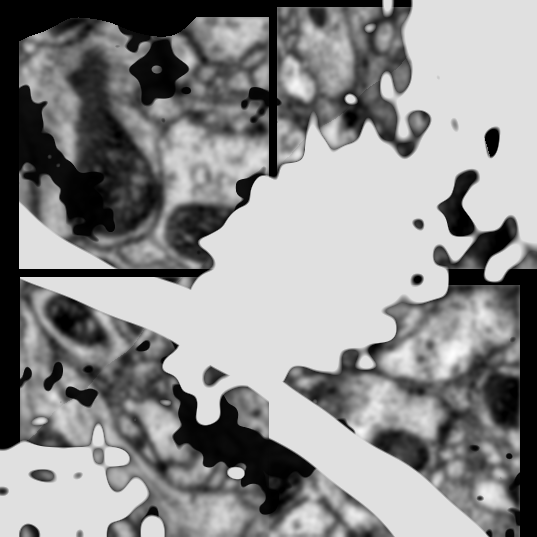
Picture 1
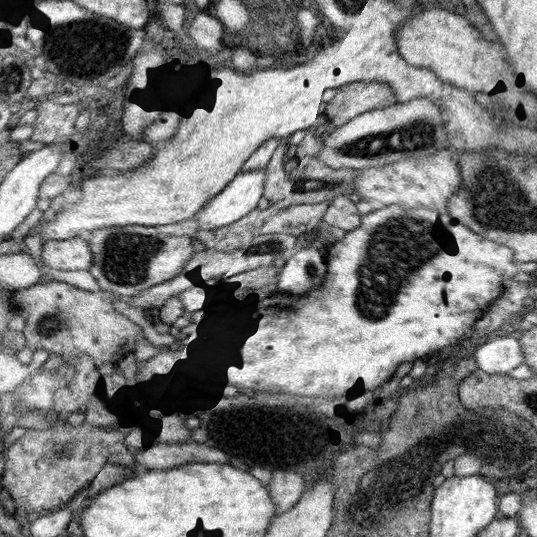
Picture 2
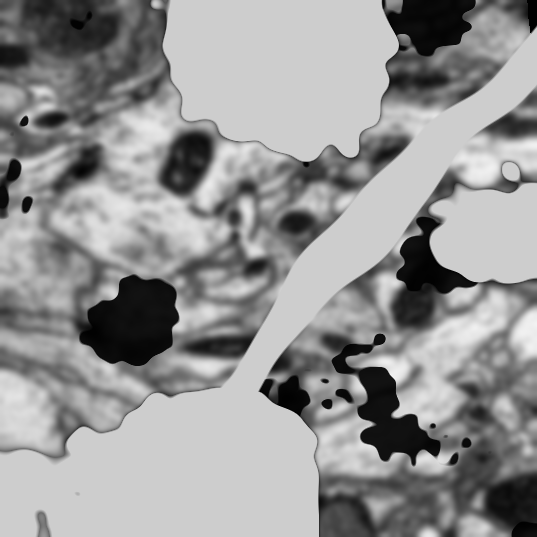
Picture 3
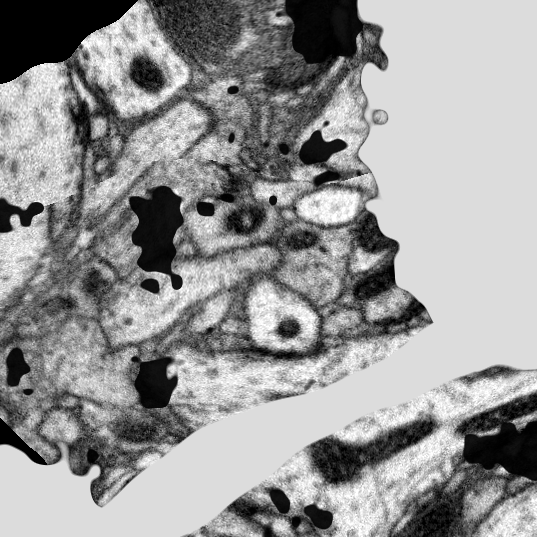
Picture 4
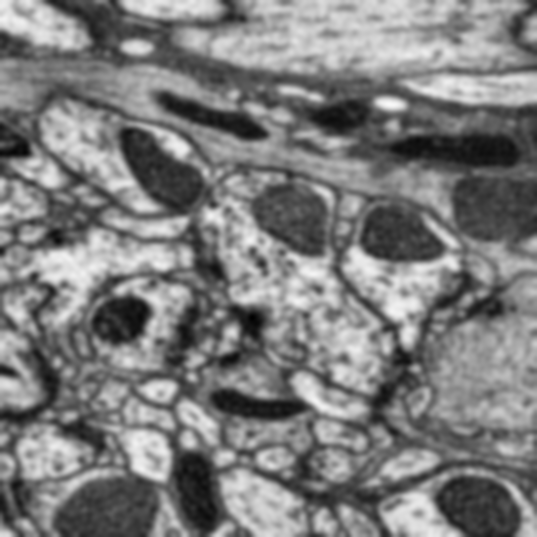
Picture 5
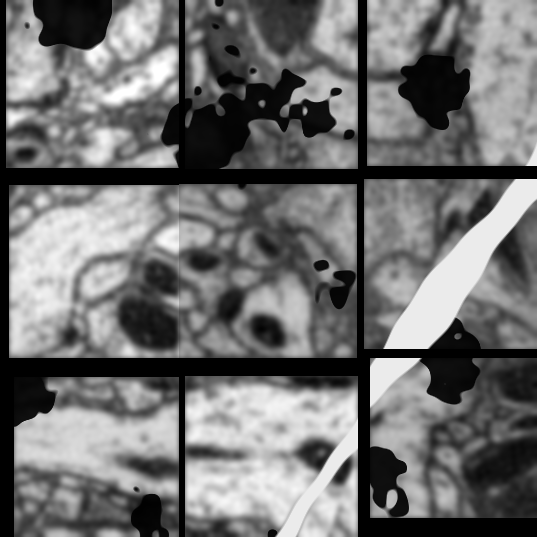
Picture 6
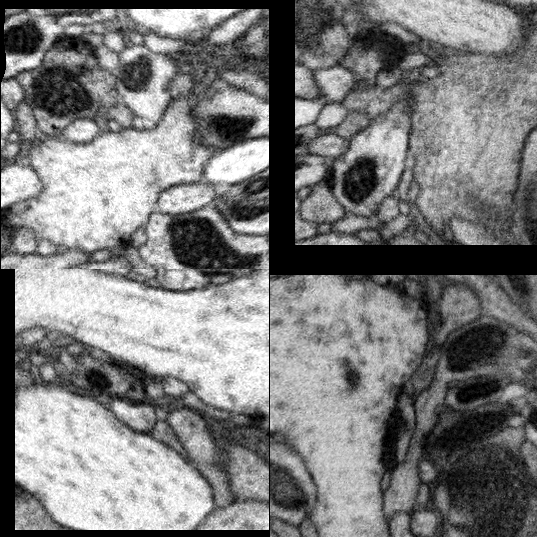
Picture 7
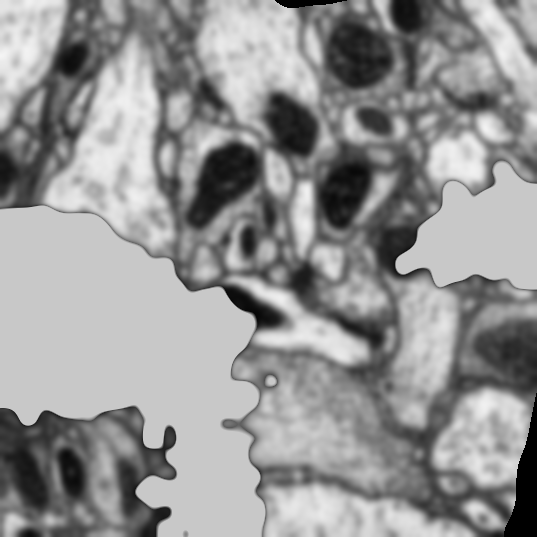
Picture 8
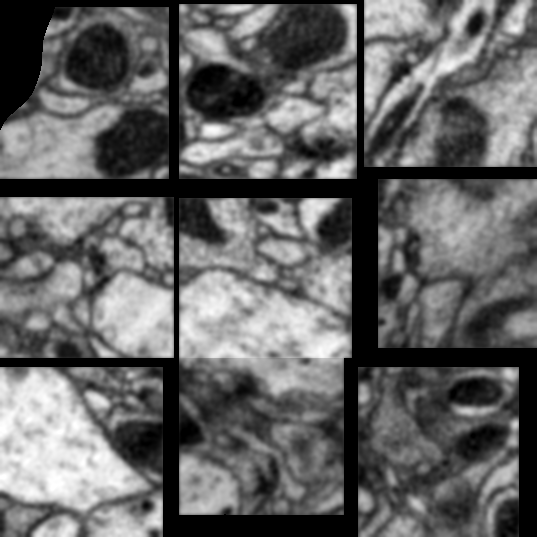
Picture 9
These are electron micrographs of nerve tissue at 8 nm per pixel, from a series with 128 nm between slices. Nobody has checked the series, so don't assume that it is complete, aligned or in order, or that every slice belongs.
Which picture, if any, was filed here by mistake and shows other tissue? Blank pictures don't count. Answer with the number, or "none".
5

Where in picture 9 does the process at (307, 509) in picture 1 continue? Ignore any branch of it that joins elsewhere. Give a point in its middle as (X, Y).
(249, 144)

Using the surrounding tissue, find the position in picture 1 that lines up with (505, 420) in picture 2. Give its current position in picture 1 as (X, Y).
(343, 28)

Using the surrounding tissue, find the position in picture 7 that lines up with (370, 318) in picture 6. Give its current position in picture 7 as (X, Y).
(432, 214)

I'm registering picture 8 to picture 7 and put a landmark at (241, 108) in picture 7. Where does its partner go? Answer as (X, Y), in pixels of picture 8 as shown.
(353, 216)

